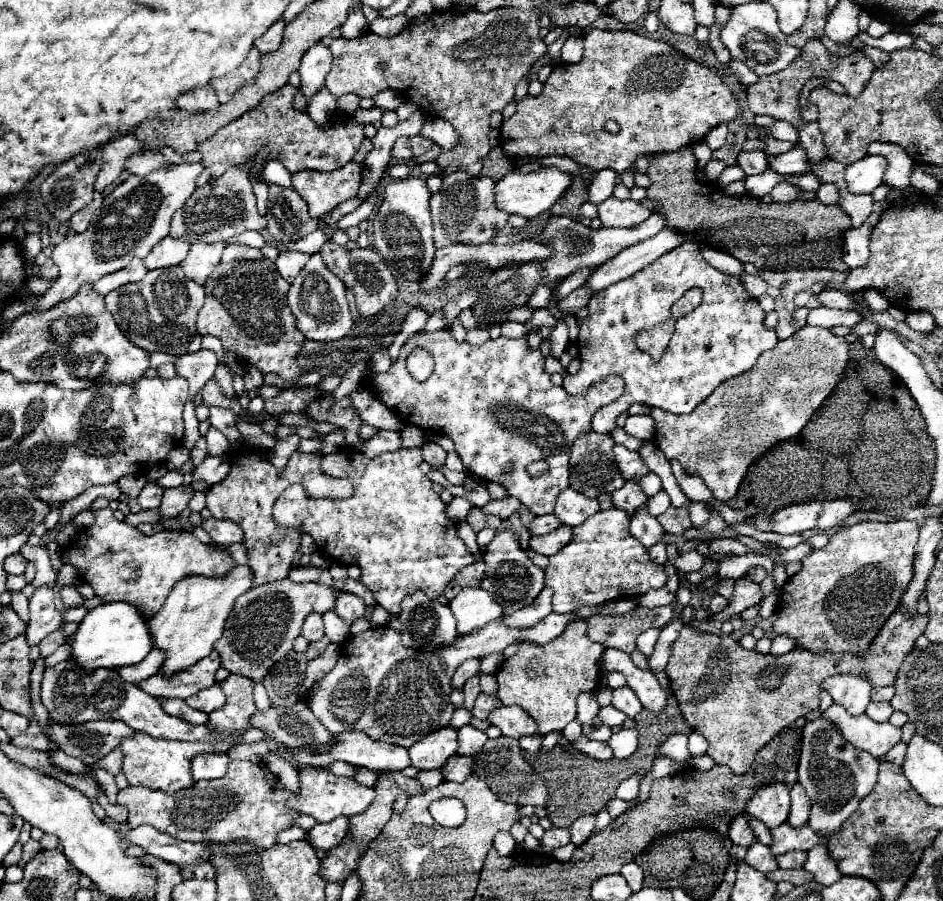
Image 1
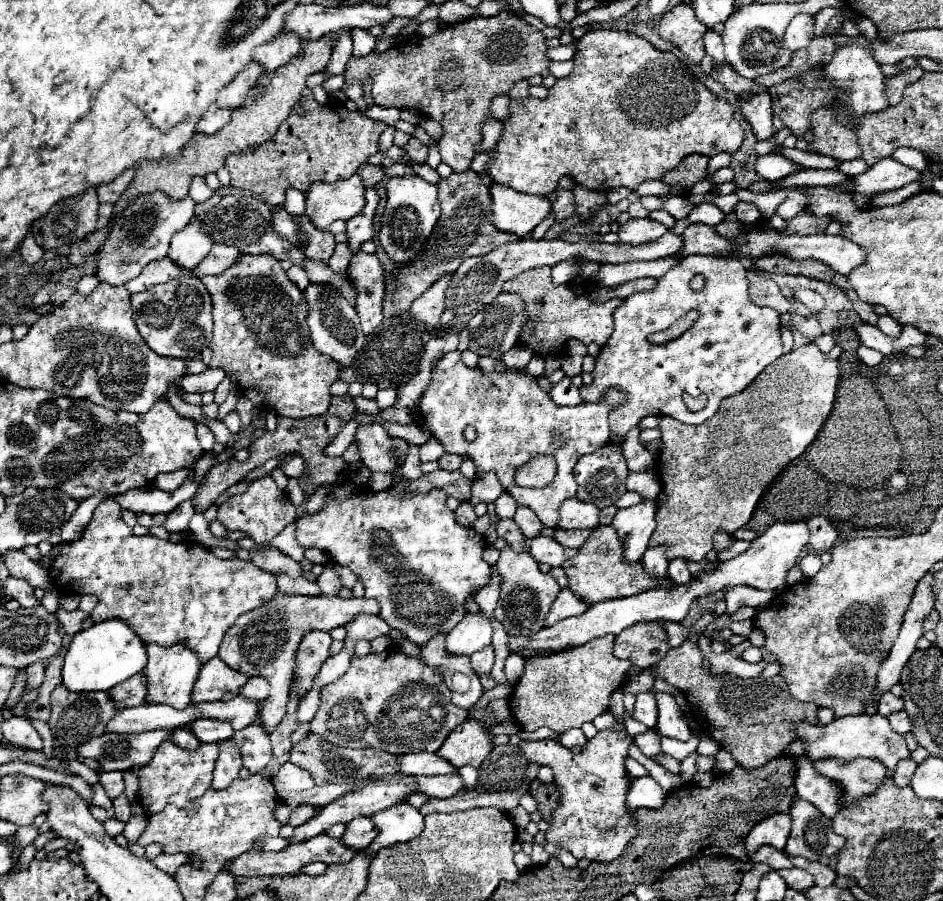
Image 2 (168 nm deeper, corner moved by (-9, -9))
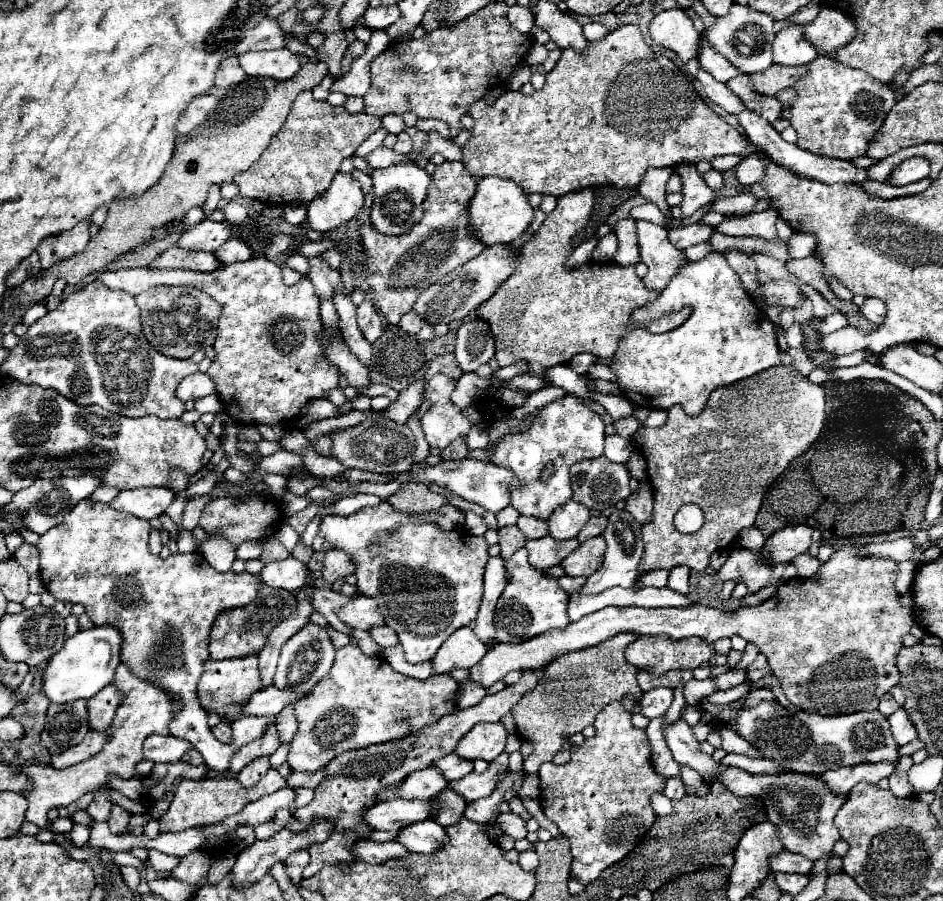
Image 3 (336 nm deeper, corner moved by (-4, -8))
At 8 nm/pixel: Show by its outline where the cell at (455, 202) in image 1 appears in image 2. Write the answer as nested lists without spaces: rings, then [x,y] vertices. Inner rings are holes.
[[[466,169],[464,173],[452,171],[446,179],[438,181],[438,201],[442,207],[440,219],[434,225],[432,235],[428,237],[428,245],[424,245],[424,253],[412,261],[412,265],[402,265],[400,269],[394,269],[394,297],[392,303],[400,311],[410,311],[410,305],[416,297],[420,297],[434,281],[438,281],[446,273],[456,273],[460,263],[468,257],[478,257],[494,251],[496,247],[504,243],[512,243],[518,237],[512,237],[510,233],[496,231],[496,227],[490,223],[490,189],[482,181],[482,177]]]

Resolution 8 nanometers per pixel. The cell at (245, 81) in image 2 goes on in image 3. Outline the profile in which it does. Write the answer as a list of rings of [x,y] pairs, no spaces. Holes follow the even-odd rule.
[[[229,56],[227,60],[223,60],[223,64],[219,64],[215,86],[217,88],[227,88],[227,86],[243,82],[245,78],[247,78],[247,74],[239,66],[239,58],[237,56]]]

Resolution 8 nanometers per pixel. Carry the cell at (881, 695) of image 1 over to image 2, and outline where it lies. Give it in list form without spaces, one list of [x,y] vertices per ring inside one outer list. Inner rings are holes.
[[[884,693],[878,701],[878,713],[884,717],[888,717],[896,711],[902,711],[902,709],[904,709],[904,701],[900,697],[894,697],[892,693]]]

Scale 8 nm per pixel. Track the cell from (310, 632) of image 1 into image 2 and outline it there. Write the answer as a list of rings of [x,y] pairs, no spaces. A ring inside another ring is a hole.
[[[312,631],[302,637],[302,641],[296,649],[296,669],[294,669],[294,681],[298,681],[294,691],[298,693],[298,699],[304,699],[308,689],[312,689],[312,681],[316,679],[320,665],[324,665],[324,661],[330,657],[330,643],[332,643],[332,637],[330,637],[330,633],[324,633],[324,631]]]

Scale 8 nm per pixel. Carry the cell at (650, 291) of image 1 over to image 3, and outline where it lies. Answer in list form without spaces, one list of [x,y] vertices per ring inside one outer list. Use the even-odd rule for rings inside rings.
[[[711,252],[697,262],[681,266],[657,300],[631,312],[627,332],[621,336],[609,368],[617,376],[613,384],[617,386],[619,394],[631,400],[635,406],[649,410],[671,410],[671,406],[681,404],[685,414],[699,416],[705,410],[707,398],[715,388],[749,378],[775,364],[779,364],[775,326],[767,318],[765,310],[757,310],[751,296],[743,288],[737,272],[727,264],[725,256],[719,256],[719,252]],[[685,306],[691,306],[693,312],[683,326],[679,326],[679,330],[671,330],[665,334],[651,334],[647,330],[647,322],[659,320],[663,314],[677,312]]]

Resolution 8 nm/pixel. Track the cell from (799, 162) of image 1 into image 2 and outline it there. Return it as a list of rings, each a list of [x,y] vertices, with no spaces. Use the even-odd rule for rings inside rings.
[[[768,153],[764,157],[756,159],[756,173],[764,179],[764,181],[778,181],[782,177],[788,177],[792,173],[796,173],[798,167],[794,161],[790,161],[788,157],[780,157],[776,153]]]

